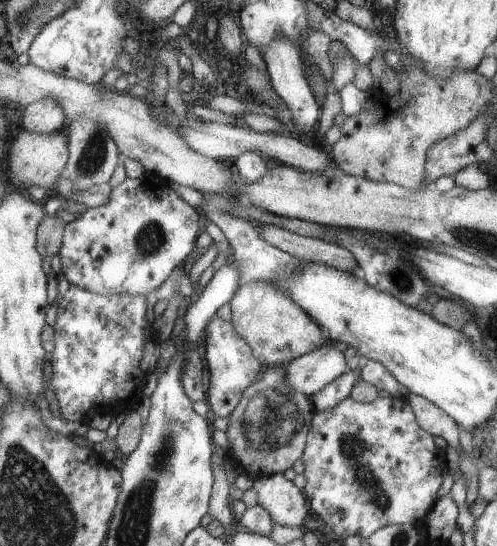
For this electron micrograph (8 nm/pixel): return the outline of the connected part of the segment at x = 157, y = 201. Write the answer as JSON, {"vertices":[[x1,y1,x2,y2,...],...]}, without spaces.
{"vertices":[[144,173,141,177,127,177,123,183,113,188,110,202,101,207,92,207,65,226,65,239,61,246,62,272,66,278,80,288,108,295,146,295,154,292,174,268,185,264,190,252,196,247,196,240,202,224,200,214,194,206,182,200,159,175]]}

